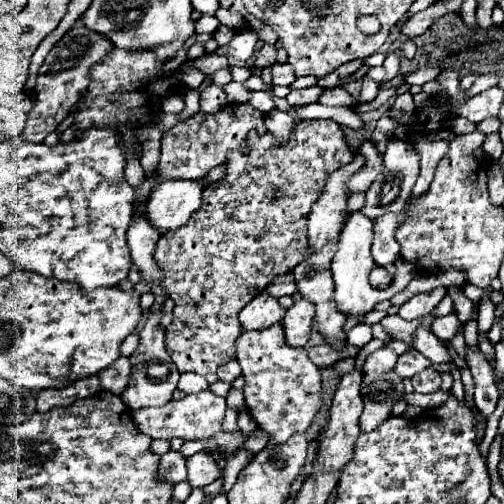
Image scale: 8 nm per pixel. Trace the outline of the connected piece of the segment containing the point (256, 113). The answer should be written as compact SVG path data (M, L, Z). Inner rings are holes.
M230 104L218 114L196 112L194 116L180 120L170 130L164 130L162 136L162 156L158 162L158 172L164 180L194 180L202 182L212 168L226 162L228 150L250 152L246 136L250 130L266 134L264 114L250 104Z

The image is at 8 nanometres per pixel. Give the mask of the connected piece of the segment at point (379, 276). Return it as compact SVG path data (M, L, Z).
M376 266L370 272L370 282L372 282L374 288L388 288L392 284L392 280L394 280L394 276L388 274L388 270L382 268L382 266Z

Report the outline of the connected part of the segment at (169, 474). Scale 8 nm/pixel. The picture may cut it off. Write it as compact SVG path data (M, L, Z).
M172 450L160 456L160 478L168 478L172 484L186 480L186 458L180 452Z

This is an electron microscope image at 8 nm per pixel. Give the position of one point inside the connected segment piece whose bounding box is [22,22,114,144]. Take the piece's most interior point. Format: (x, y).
(64, 74)

